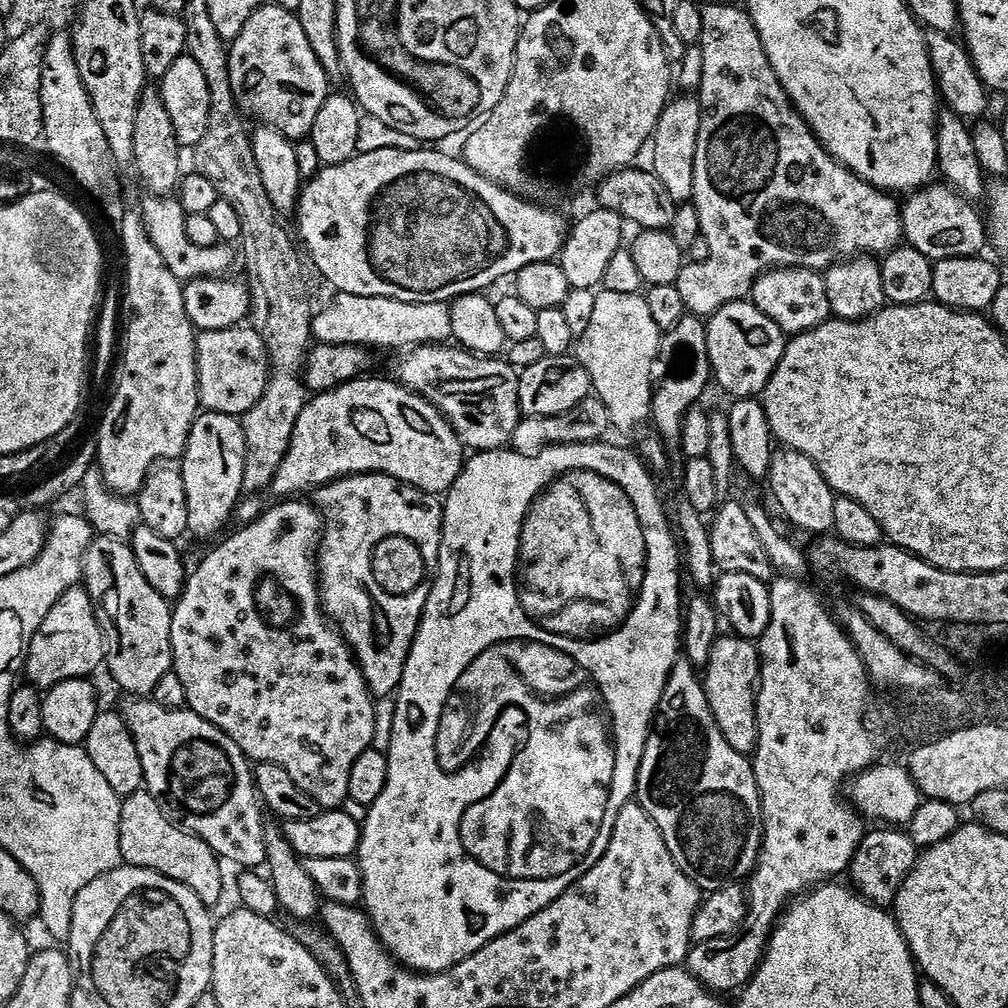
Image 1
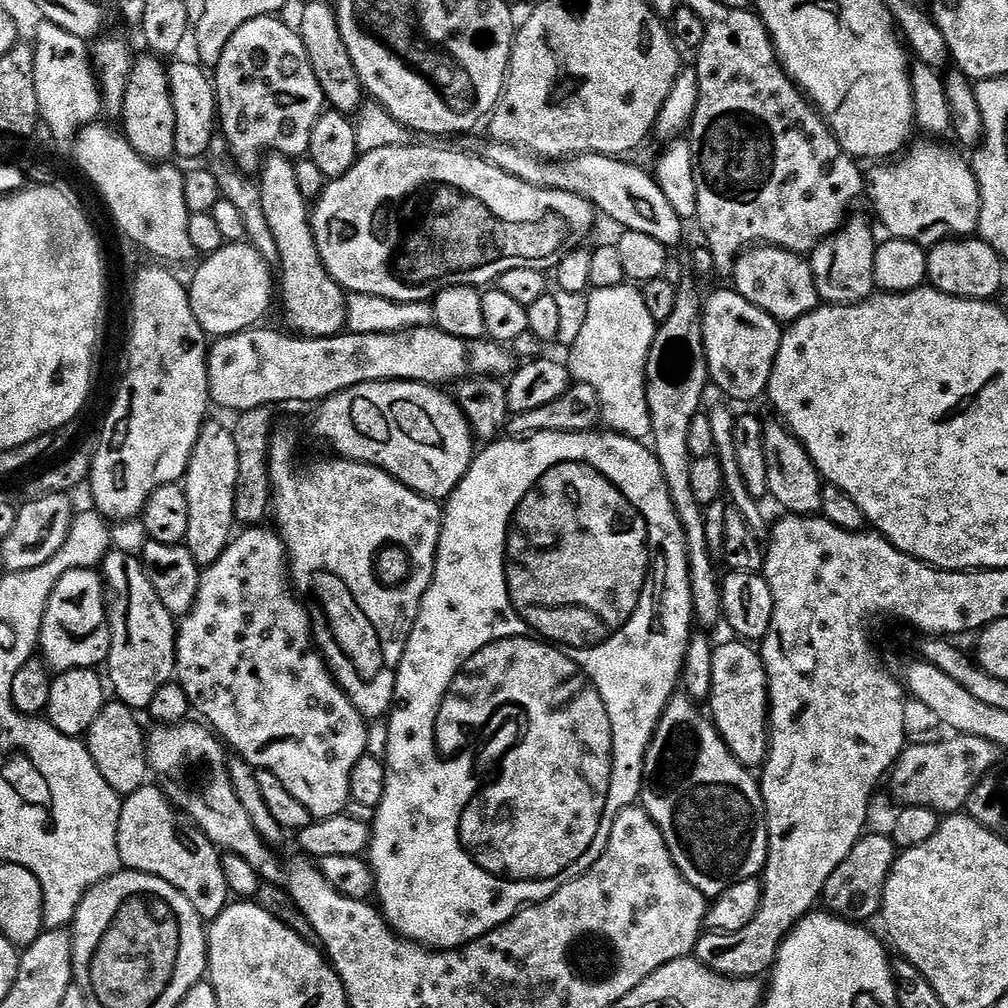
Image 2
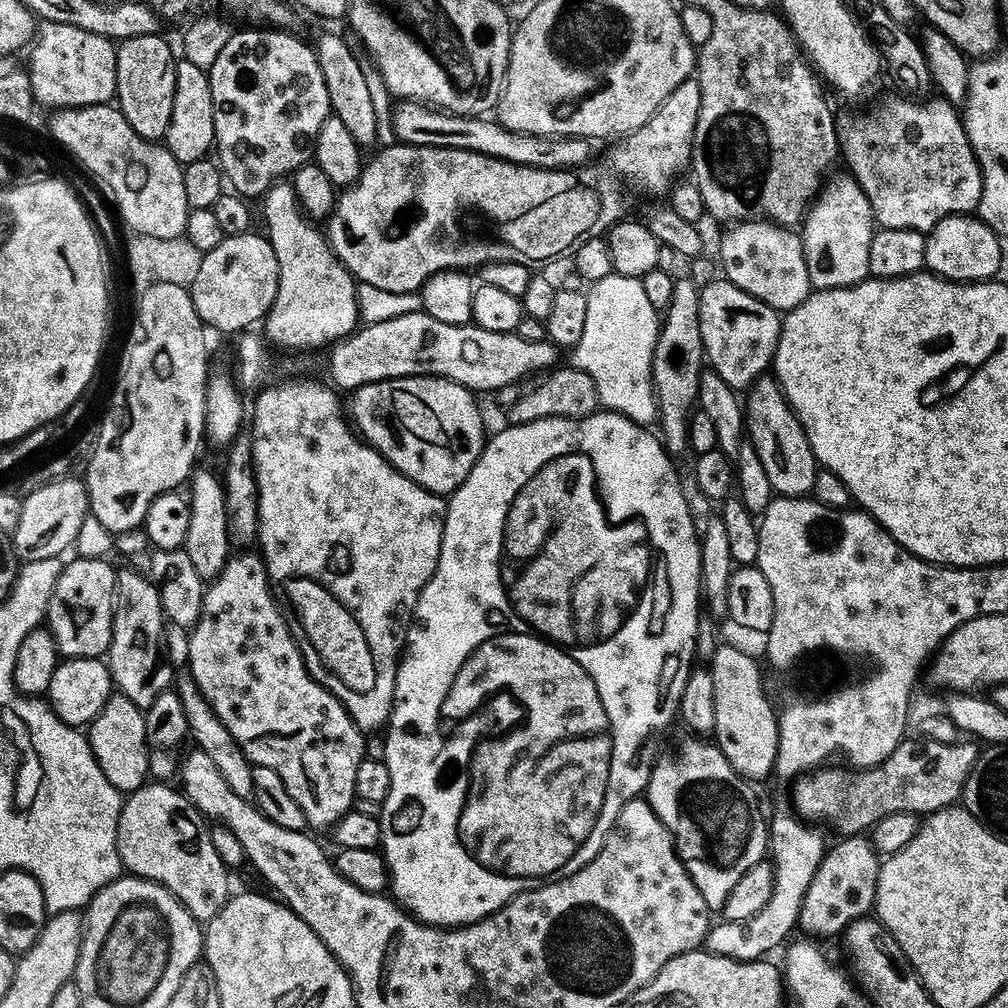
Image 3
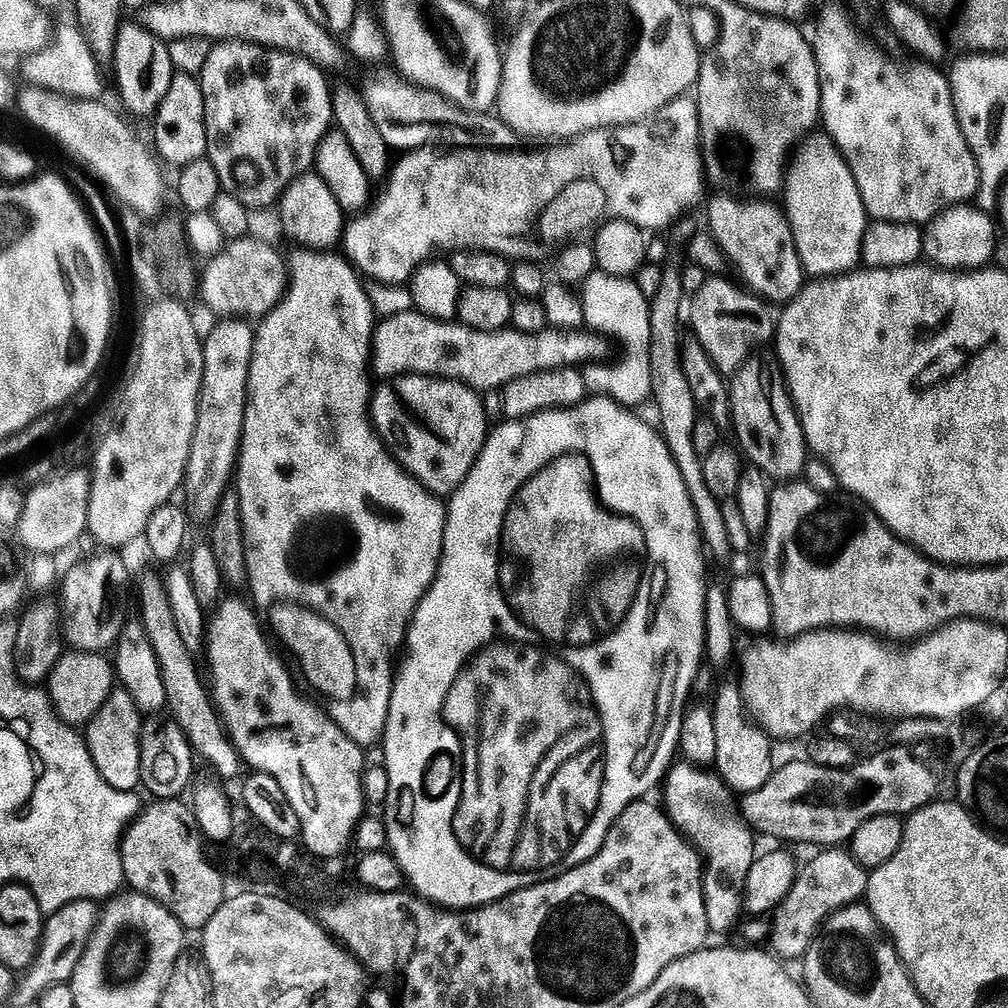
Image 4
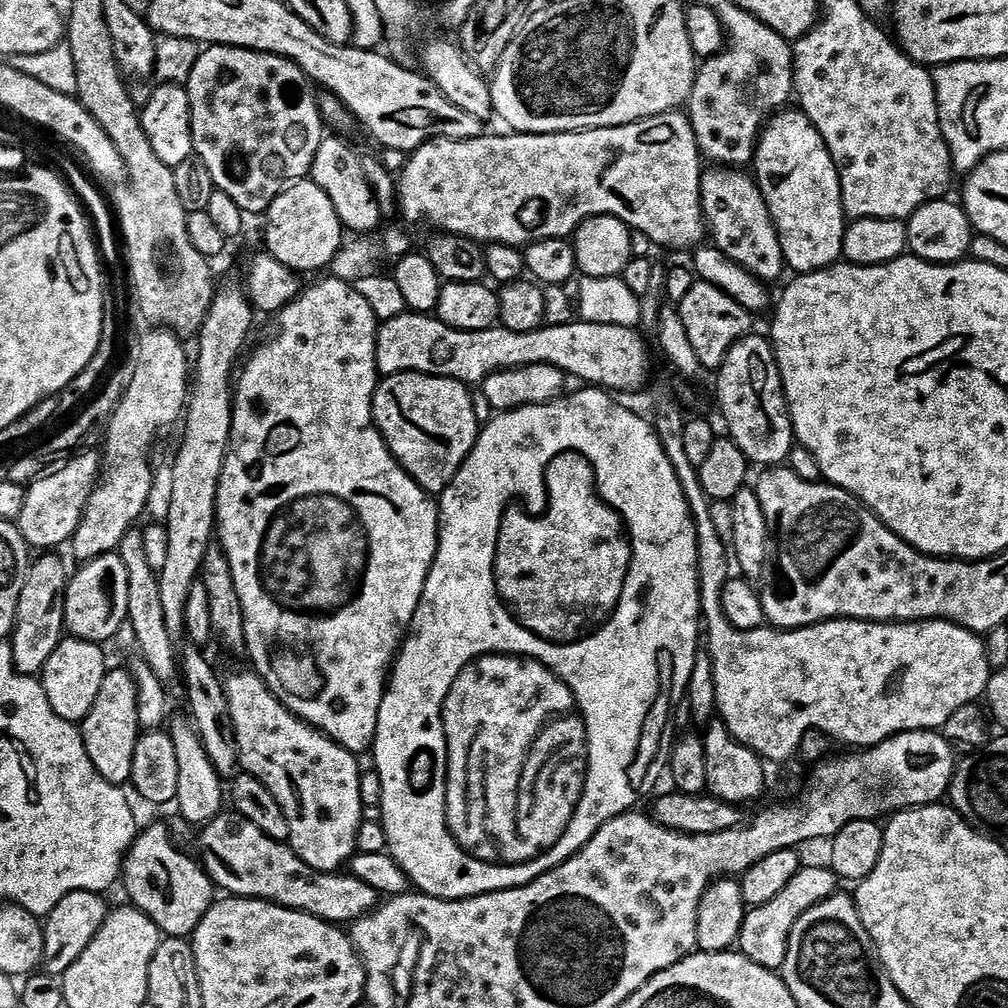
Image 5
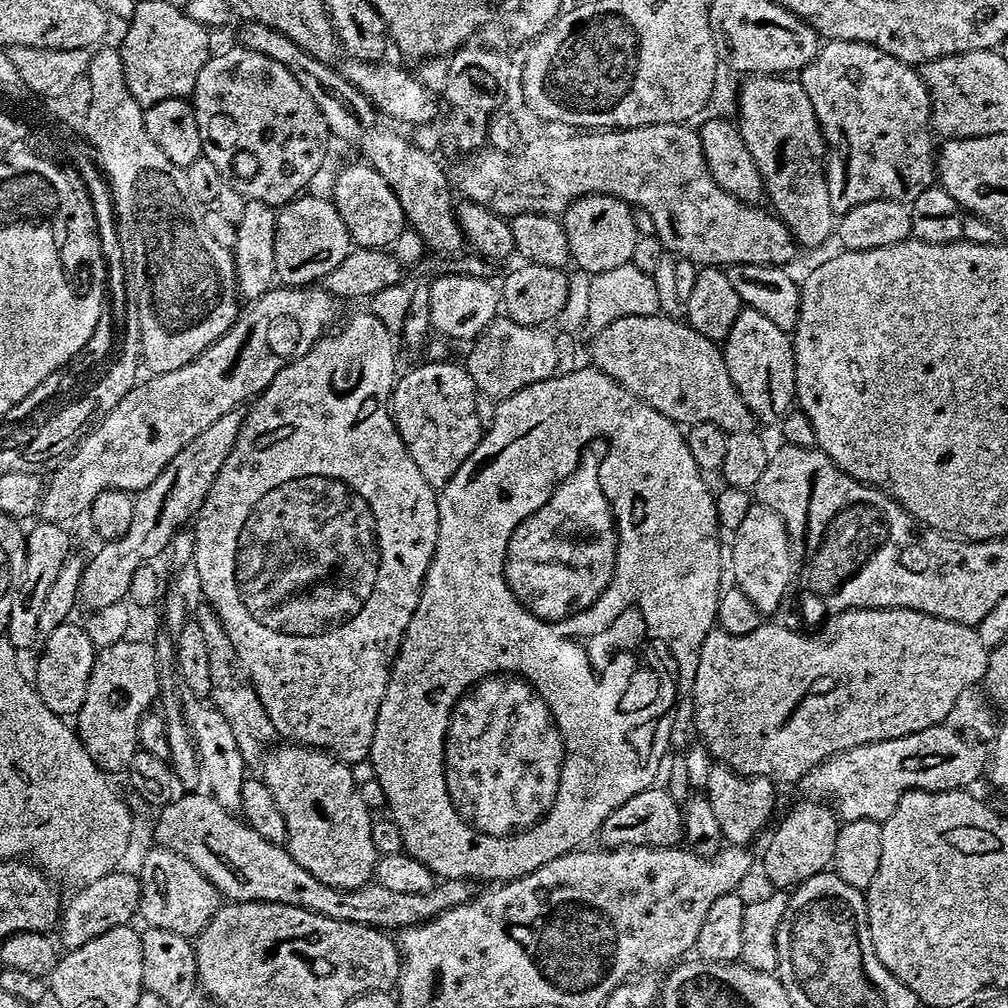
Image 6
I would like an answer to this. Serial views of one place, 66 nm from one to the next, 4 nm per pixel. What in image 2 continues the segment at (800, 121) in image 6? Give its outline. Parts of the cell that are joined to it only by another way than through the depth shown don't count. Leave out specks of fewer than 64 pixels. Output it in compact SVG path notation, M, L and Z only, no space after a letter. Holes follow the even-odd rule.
M849 219L843 227L833 232L810 254L818 294L825 304L861 304L877 291L874 278L877 237L872 237L872 228L866 221L851 220Z

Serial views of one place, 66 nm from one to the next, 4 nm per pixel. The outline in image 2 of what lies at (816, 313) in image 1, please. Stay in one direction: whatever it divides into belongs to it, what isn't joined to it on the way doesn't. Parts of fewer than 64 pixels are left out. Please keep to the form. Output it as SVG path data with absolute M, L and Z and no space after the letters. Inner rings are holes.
M749 247L736 257L730 276L736 279L735 291L740 292L746 302L758 306L758 310L766 310L766 314L778 322L798 320L822 303L811 263L801 253L787 252L785 248Z

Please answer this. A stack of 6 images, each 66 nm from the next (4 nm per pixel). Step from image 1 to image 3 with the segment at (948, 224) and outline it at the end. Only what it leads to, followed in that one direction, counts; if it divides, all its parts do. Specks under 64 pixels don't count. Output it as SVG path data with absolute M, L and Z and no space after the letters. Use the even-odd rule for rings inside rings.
M943 98L913 102L892 100L864 121L839 129L843 163L848 163L851 179L870 198L870 206L881 229L914 230L930 233L948 216L972 216L982 202L983 172L972 149L970 138L957 105Z

